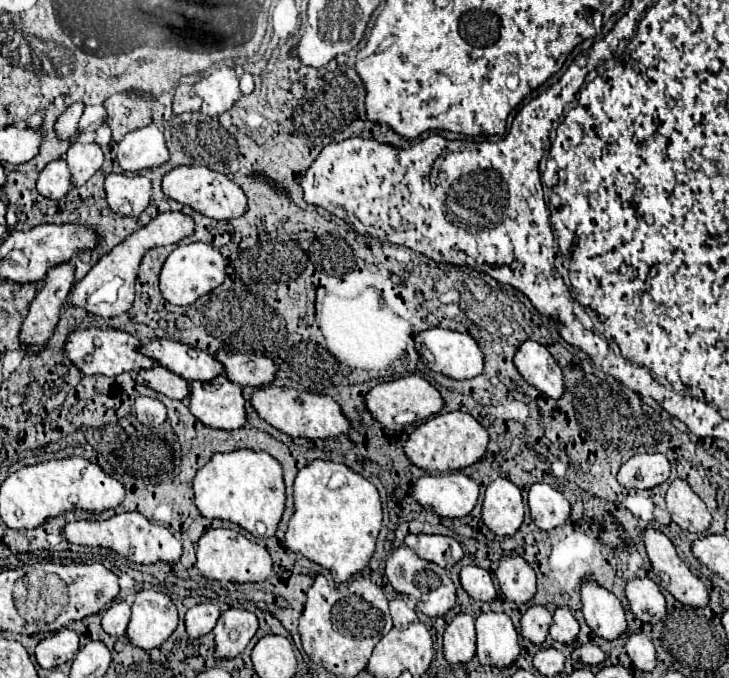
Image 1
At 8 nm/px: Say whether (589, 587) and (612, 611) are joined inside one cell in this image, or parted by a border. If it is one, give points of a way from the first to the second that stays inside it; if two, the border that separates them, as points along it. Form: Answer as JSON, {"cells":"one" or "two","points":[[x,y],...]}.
{"cells":"one","points":[[600,599]]}

